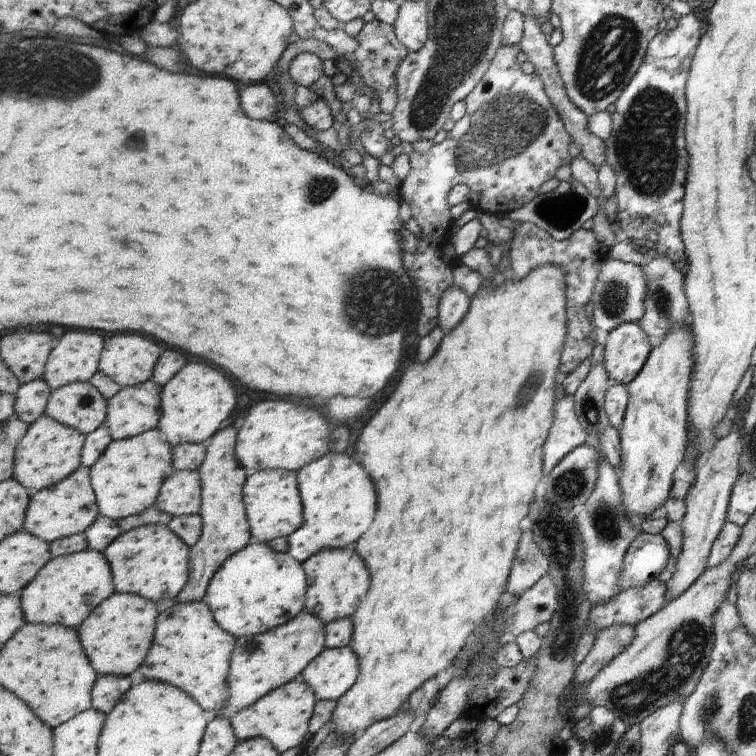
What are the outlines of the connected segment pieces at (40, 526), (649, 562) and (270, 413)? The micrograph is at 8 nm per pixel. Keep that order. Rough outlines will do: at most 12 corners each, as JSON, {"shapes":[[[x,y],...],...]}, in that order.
{"shapes":[[[91,469],[31,493],[23,531],[52,543],[100,516]],[[640,533],[629,547],[621,591],[643,588],[667,568],[661,534]],[[248,410],[236,454],[251,473],[298,472],[329,452],[317,410]]]}

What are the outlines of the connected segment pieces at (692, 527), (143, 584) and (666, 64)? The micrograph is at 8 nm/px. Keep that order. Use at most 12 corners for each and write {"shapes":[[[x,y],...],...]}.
{"shapes":[[[741,420],[698,454],[667,603],[703,570],[739,474]],[[169,526],[124,532],[104,553],[116,592],[163,607],[189,582]],[[690,12],[616,102],[617,220],[685,270]]]}

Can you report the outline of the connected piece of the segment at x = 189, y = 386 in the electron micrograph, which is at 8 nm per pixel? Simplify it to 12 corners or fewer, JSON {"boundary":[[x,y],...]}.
{"boundary":[[189,362],[162,387],[173,448],[207,444],[237,408],[223,374]]}

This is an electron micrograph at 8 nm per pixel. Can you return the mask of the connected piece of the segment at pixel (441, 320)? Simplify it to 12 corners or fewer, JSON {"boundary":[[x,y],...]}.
{"boundary":[[454,285],[439,304],[445,334],[463,322],[471,298]]}

